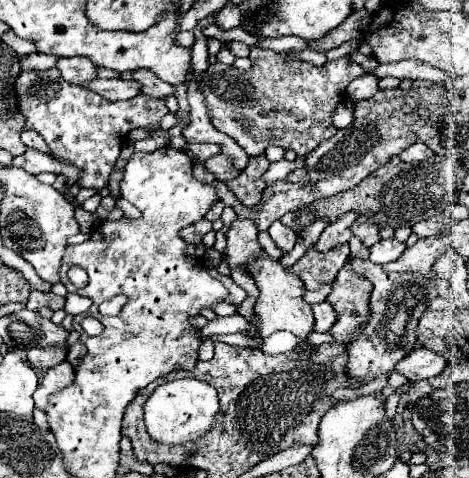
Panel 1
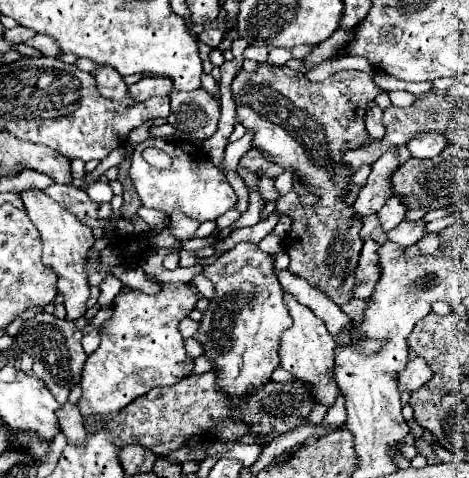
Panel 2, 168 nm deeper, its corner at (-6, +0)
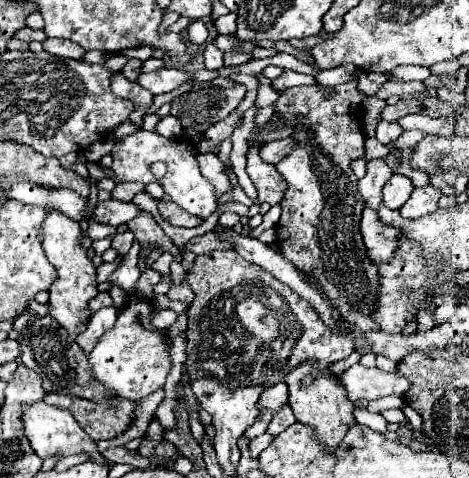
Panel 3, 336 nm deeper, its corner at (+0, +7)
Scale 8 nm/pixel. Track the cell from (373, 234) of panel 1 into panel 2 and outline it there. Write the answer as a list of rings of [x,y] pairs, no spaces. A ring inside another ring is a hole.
[[[393,196],[385,202],[385,206],[377,212],[379,214],[379,220],[383,224],[383,230],[389,232],[391,228],[395,228],[399,222],[403,222],[405,218],[405,212],[407,212],[407,206],[403,202],[401,196]]]

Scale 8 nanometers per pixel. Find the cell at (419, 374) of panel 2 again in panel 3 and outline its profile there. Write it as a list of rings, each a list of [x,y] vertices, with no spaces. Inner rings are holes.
[[[361,363],[349,367],[339,375],[341,385],[347,389],[349,399],[355,403],[359,399],[379,399],[385,395],[403,397],[409,389],[409,381],[403,373],[387,373],[379,367],[363,367]]]

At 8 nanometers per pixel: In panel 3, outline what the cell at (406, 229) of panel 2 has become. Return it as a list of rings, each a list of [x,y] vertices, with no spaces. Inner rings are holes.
[[[427,185],[423,189],[415,189],[409,201],[399,209],[401,217],[405,219],[417,219],[423,215],[431,215],[437,211],[437,201],[441,197],[441,191],[433,185]]]

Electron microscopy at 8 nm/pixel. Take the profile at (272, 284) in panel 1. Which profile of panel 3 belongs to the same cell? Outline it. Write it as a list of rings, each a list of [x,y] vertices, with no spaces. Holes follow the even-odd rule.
[[[305,361],[285,375],[285,383],[289,387],[289,407],[293,409],[297,421],[313,427],[327,451],[335,449],[345,437],[345,431],[355,423],[355,405],[349,401],[349,397],[345,397],[345,389],[341,389],[341,383],[335,379],[335,375],[329,369],[317,369],[317,361]],[[307,375],[313,375],[311,385],[303,385]]]

